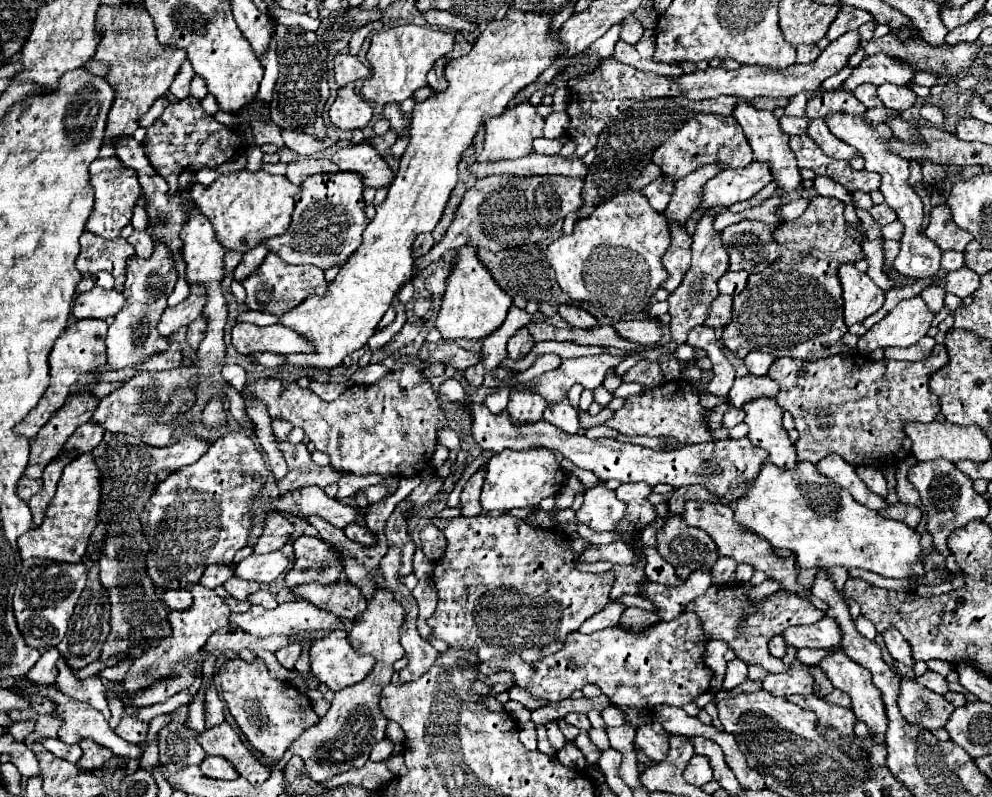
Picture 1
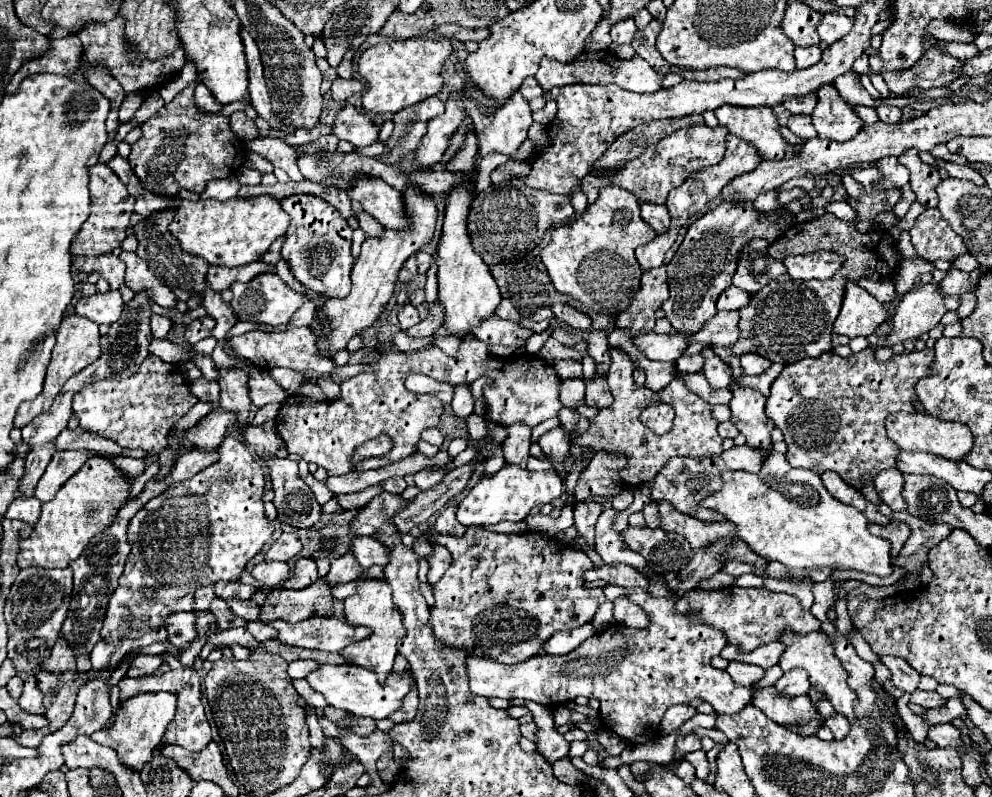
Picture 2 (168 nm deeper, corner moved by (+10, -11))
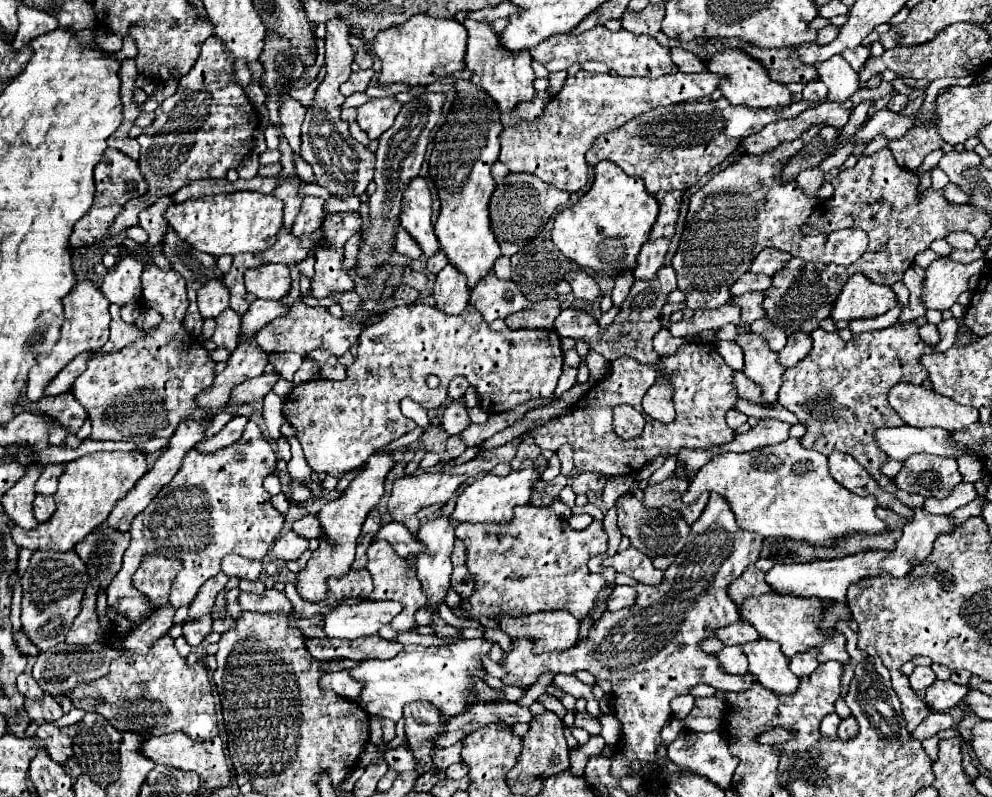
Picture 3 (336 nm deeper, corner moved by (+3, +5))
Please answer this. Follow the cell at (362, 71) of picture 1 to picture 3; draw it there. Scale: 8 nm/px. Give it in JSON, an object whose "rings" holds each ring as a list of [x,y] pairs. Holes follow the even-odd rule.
{"rings":[[[357,70],[357,72],[353,72],[351,78],[345,84],[341,84],[341,94],[351,96],[355,92],[365,92],[371,78],[373,78],[373,74],[375,74],[373,70]]]}

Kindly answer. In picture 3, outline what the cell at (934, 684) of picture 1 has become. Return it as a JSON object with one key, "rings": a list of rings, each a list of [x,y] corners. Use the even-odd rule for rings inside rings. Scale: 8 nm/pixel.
{"rings":[[[935,680],[935,684],[929,686],[925,692],[925,702],[935,712],[945,712],[945,710],[955,708],[963,700],[963,696],[967,696],[967,692],[969,692],[967,686],[953,684],[951,680],[947,682]]]}

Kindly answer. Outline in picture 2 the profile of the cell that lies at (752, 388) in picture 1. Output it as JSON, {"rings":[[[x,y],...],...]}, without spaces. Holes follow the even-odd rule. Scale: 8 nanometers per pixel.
{"rings":[[[772,364],[766,372],[762,372],[760,376],[740,376],[734,384],[742,384],[742,386],[750,386],[750,388],[754,388],[754,390],[758,390],[758,392],[762,392],[764,396],[768,396],[768,392],[770,392],[770,384],[774,382],[774,378],[782,372],[782,364]]]}

